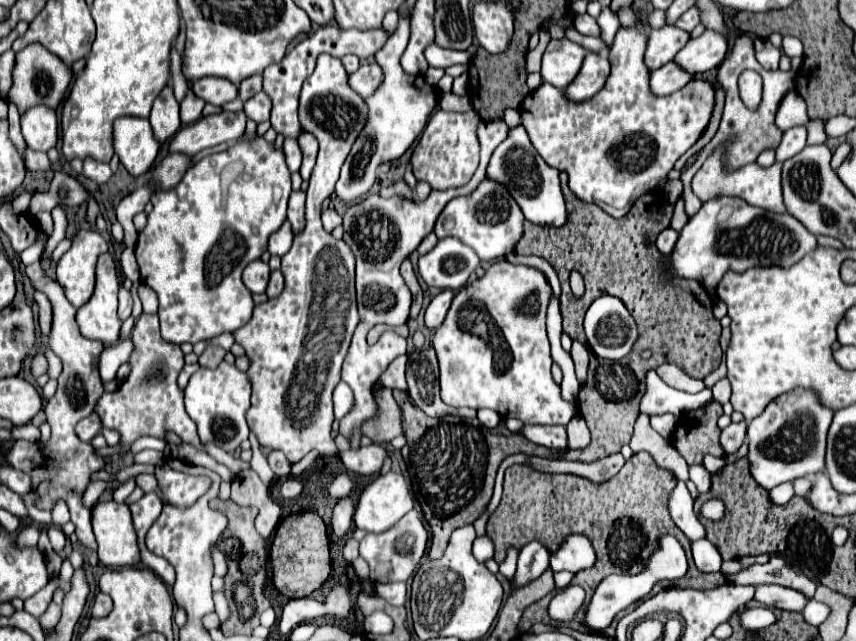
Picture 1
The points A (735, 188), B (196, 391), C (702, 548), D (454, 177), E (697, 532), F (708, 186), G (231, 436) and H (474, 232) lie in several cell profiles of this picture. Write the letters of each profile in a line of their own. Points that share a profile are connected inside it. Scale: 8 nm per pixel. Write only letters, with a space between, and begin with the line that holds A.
A F
B G
C
D
E
H

